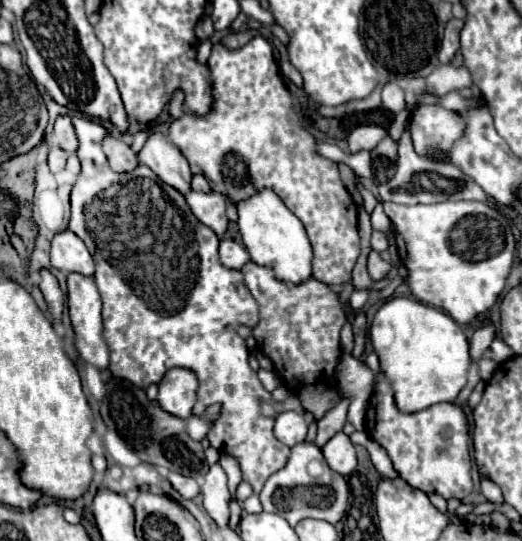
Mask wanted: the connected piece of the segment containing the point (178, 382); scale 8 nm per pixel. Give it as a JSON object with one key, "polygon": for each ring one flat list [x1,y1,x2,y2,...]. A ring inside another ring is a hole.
{"polygon":[[171,369,159,383,159,405,181,419,191,415,197,401,197,377,189,369]]}

